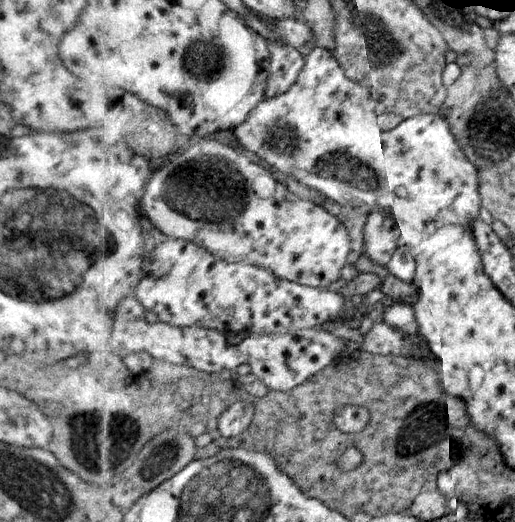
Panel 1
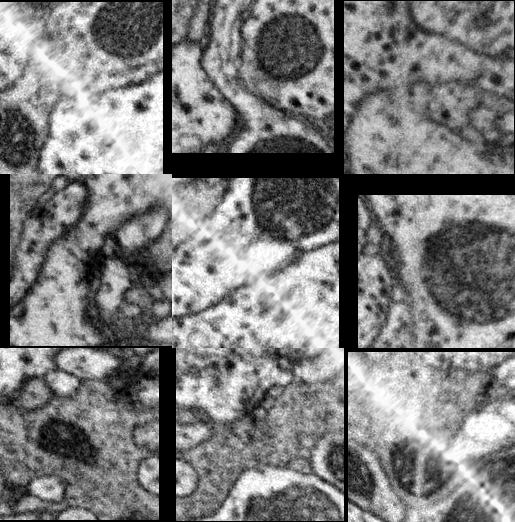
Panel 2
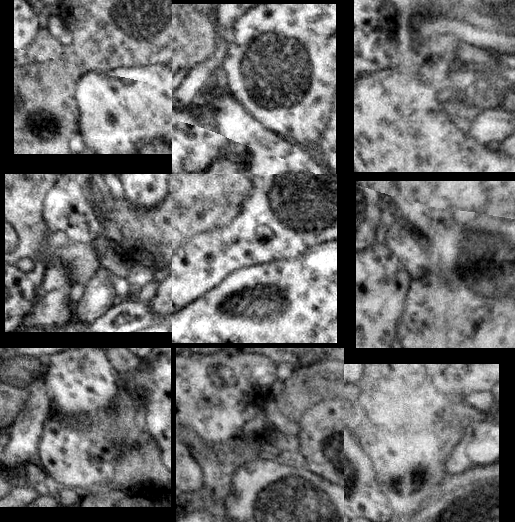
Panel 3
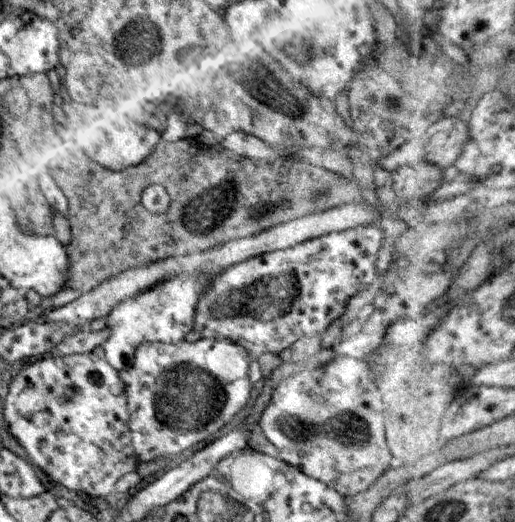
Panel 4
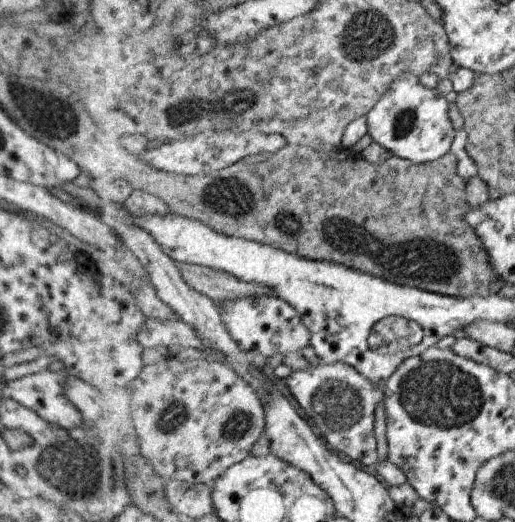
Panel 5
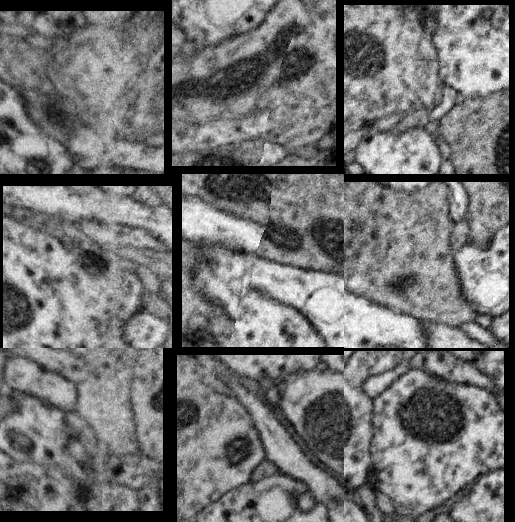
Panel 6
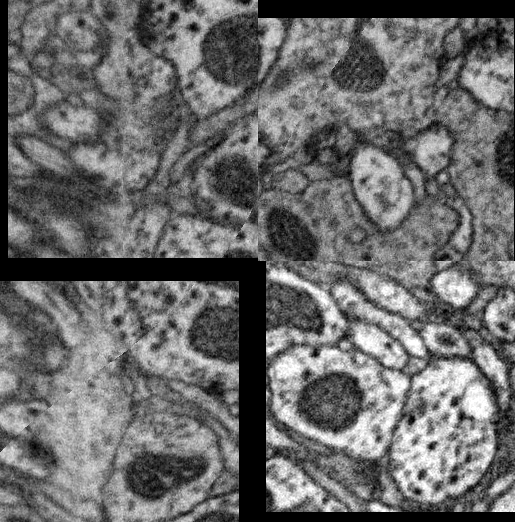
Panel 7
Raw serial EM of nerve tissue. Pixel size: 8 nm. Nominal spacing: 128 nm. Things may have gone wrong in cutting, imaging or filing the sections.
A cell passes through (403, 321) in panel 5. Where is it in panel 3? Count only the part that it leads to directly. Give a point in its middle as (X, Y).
(211, 394)

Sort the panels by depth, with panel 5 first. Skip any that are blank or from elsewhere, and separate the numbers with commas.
5, 6, 4, 7, 3, 2, 1

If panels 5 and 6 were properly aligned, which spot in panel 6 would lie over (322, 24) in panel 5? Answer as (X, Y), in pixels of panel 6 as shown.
(310, 31)

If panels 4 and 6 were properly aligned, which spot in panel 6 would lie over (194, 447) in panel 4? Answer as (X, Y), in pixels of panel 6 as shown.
(328, 474)

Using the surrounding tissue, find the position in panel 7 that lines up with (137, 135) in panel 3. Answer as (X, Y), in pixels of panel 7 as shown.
(394, 182)

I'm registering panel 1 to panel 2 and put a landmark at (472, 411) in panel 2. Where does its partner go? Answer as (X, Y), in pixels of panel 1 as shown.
(38, 398)

